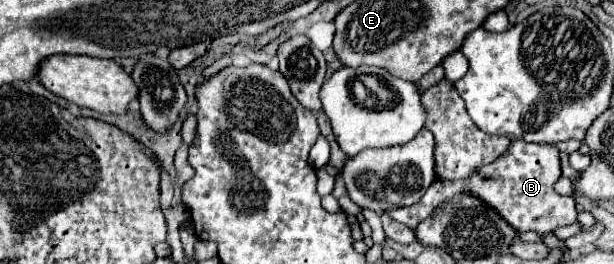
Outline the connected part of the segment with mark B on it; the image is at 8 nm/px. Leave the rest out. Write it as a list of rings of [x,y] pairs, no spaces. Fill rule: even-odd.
[[[512,141],[504,155],[500,155],[494,163],[484,165],[480,171],[472,173],[466,181],[436,181],[424,197],[410,207],[394,209],[390,215],[404,223],[410,229],[416,229],[420,221],[430,217],[442,203],[448,203],[452,195],[476,195],[484,205],[492,207],[508,225],[516,229],[516,233],[548,233],[562,225],[572,225],[576,221],[576,209],[572,197],[562,197],[554,191],[554,183],[562,177],[560,169],[560,153],[554,145],[536,145],[526,141]]]

